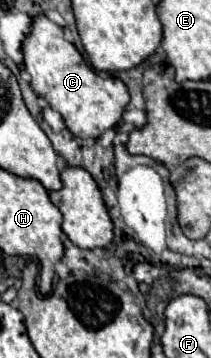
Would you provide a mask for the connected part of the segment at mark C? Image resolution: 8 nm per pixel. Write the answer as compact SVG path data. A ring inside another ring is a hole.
M32 17L30 35L22 41L24 69L30 75L30 85L54 111L58 111L66 127L82 139L98 139L106 129L112 129L128 105L128 89L116 77L102 77L92 71L78 49L64 39L62 27L48 17Z

